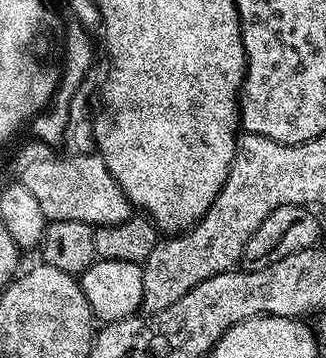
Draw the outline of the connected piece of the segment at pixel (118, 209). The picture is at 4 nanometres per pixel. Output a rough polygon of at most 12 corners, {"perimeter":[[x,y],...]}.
{"perimeter":[[99,154],[16,156],[45,221],[114,226],[134,215]]}

